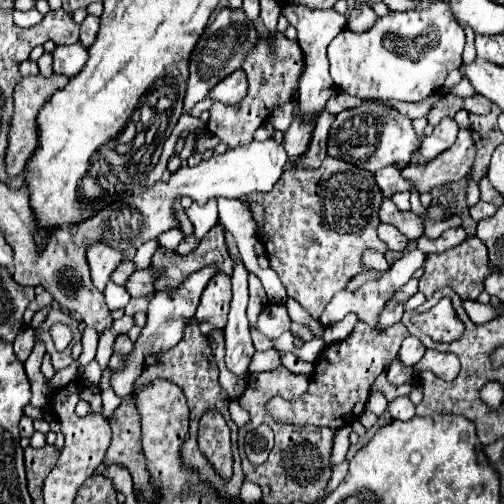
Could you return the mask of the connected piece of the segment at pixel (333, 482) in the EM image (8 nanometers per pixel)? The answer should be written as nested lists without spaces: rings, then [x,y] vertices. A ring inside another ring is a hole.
[[[344,460],[340,466],[336,466],[336,468],[334,468],[332,478],[330,478],[328,486],[326,486],[326,496],[328,496],[330,492],[334,492],[334,488],[340,484],[340,480],[346,476],[346,472],[348,472],[348,460]]]

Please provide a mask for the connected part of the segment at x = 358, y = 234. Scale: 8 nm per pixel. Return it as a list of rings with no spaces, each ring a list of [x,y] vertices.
[[[328,156],[320,168],[298,172],[298,180],[294,180],[294,172],[286,170],[270,192],[254,192],[240,198],[240,202],[264,206],[266,222],[258,236],[264,242],[270,268],[284,282],[288,296],[316,320],[320,320],[332,296],[344,290],[356,274],[364,272],[360,260],[364,250],[388,252],[386,244],[376,236],[382,194],[374,184],[374,174],[344,160]]]

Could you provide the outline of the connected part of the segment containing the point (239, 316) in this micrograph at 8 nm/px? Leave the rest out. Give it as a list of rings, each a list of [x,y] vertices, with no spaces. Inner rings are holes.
[[[242,262],[234,264],[232,274],[232,304],[230,304],[230,316],[228,326],[224,330],[226,336],[226,368],[232,374],[246,374],[250,358],[254,354],[254,346],[248,332],[248,320],[246,320],[246,304],[248,304],[248,270]]]

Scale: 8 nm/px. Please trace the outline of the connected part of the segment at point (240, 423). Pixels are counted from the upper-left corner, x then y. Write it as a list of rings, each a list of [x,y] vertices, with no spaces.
[[[230,400],[229,403],[229,413],[232,421],[239,427],[243,427],[247,424],[250,415],[244,410],[239,404],[237,400]]]

